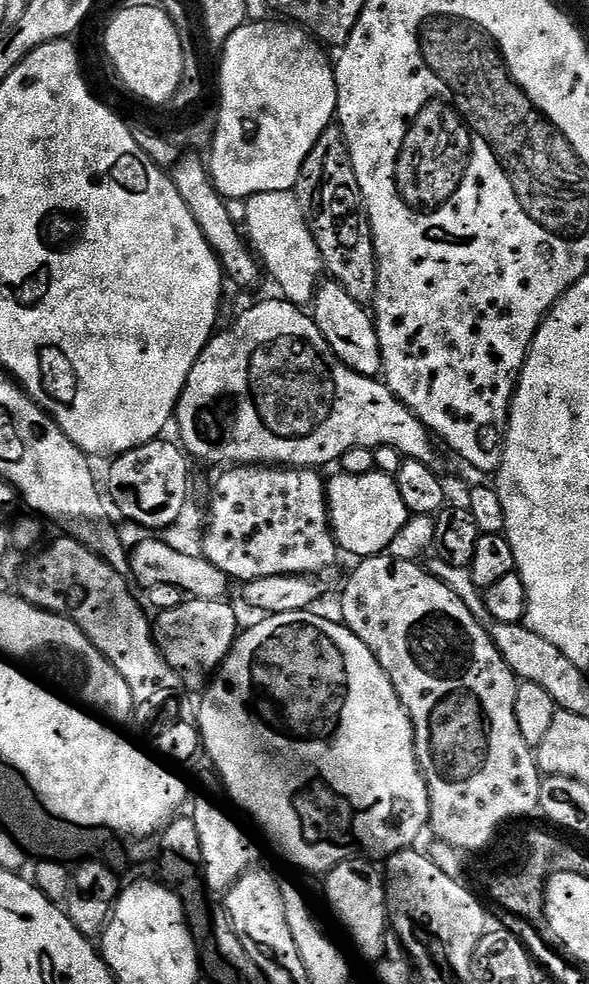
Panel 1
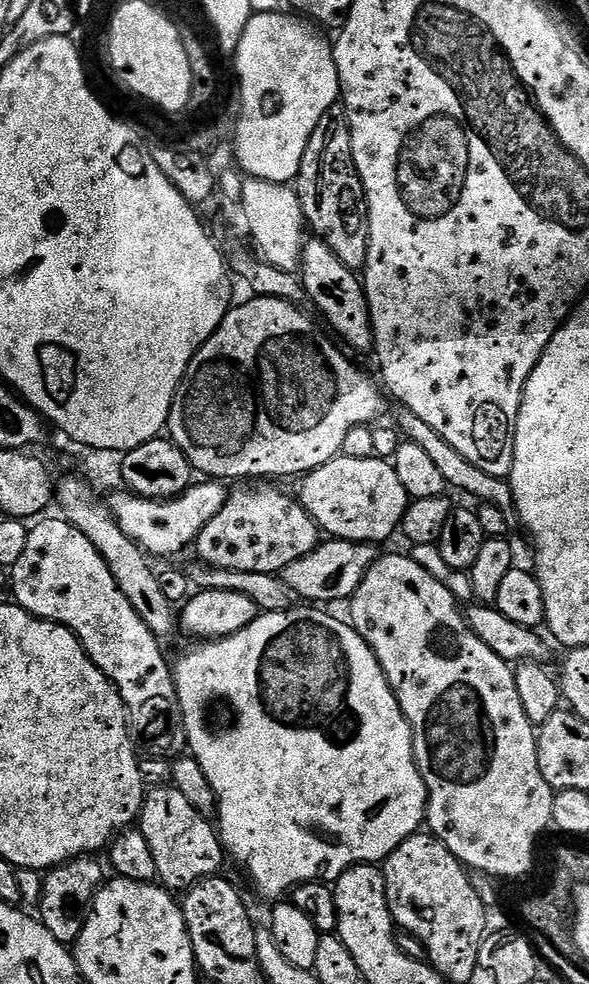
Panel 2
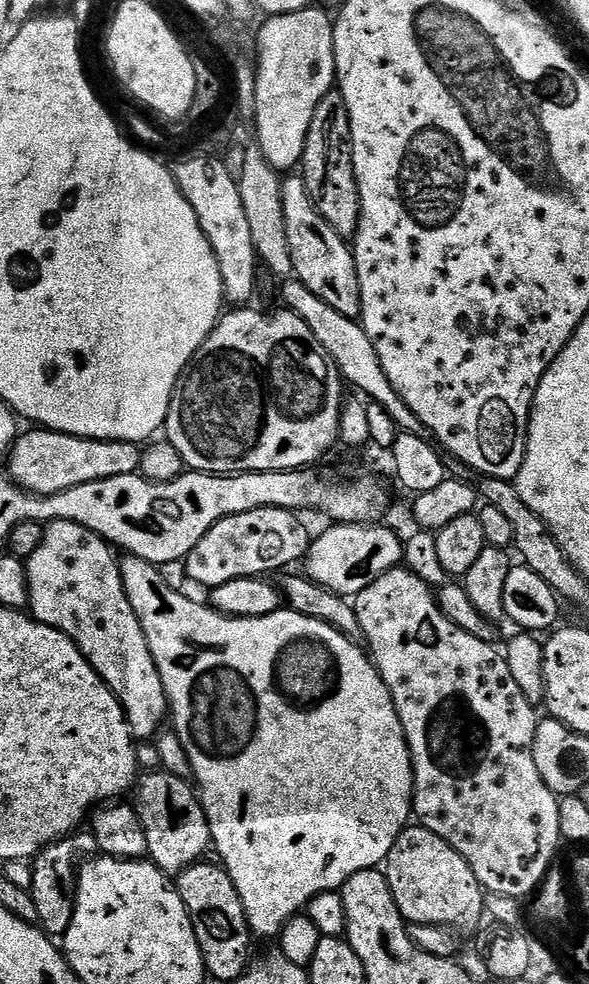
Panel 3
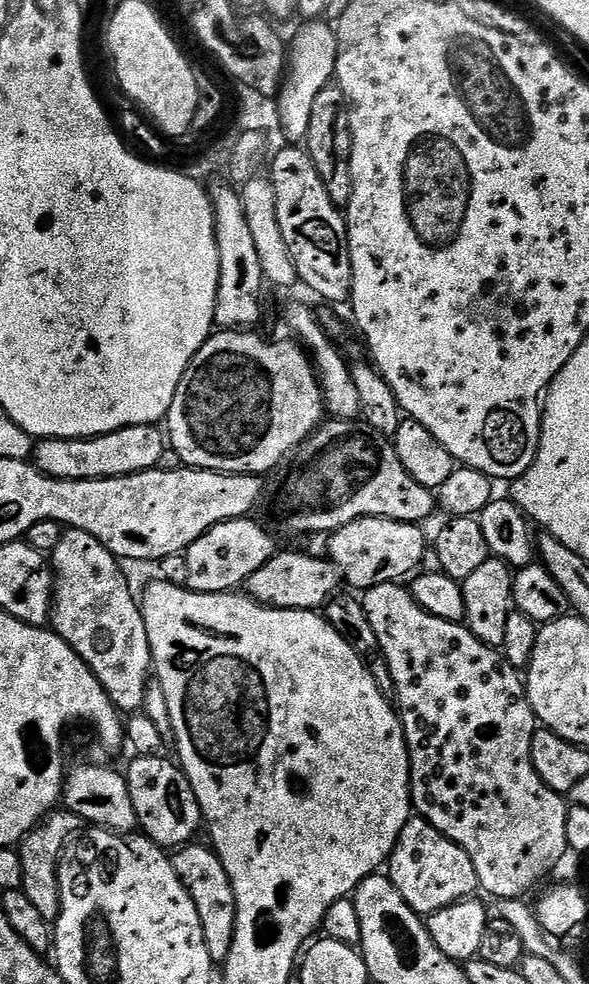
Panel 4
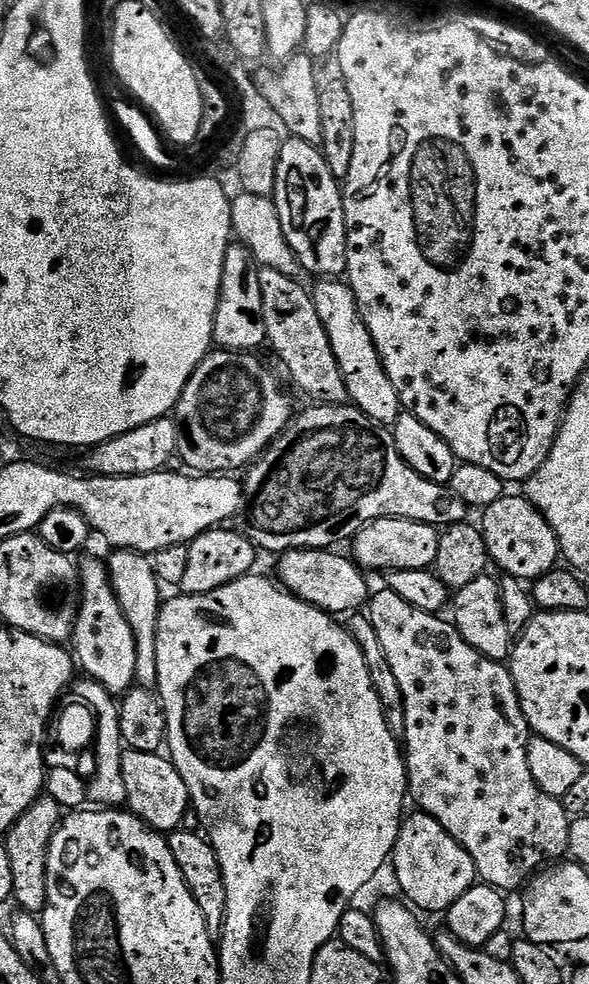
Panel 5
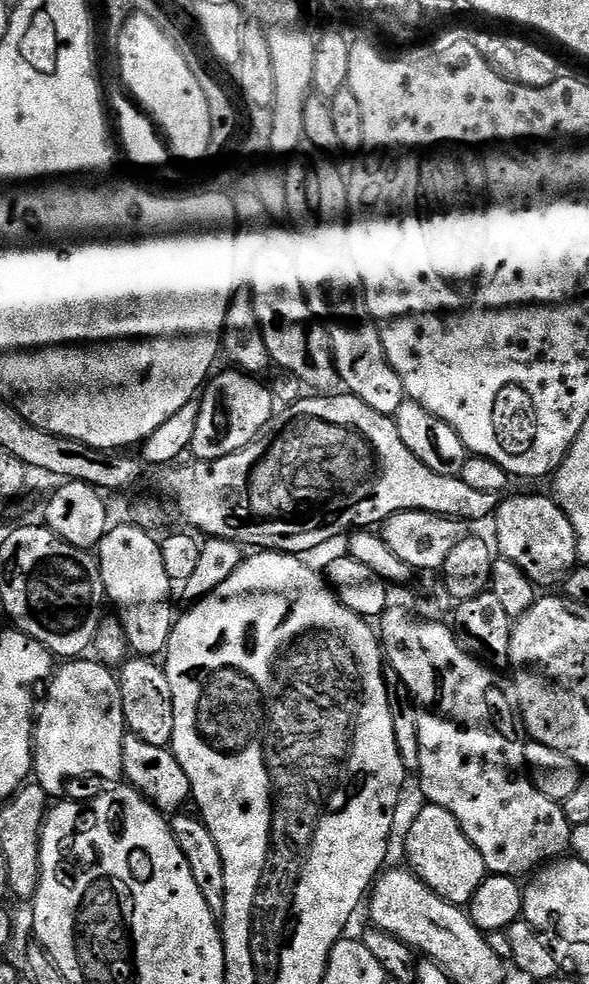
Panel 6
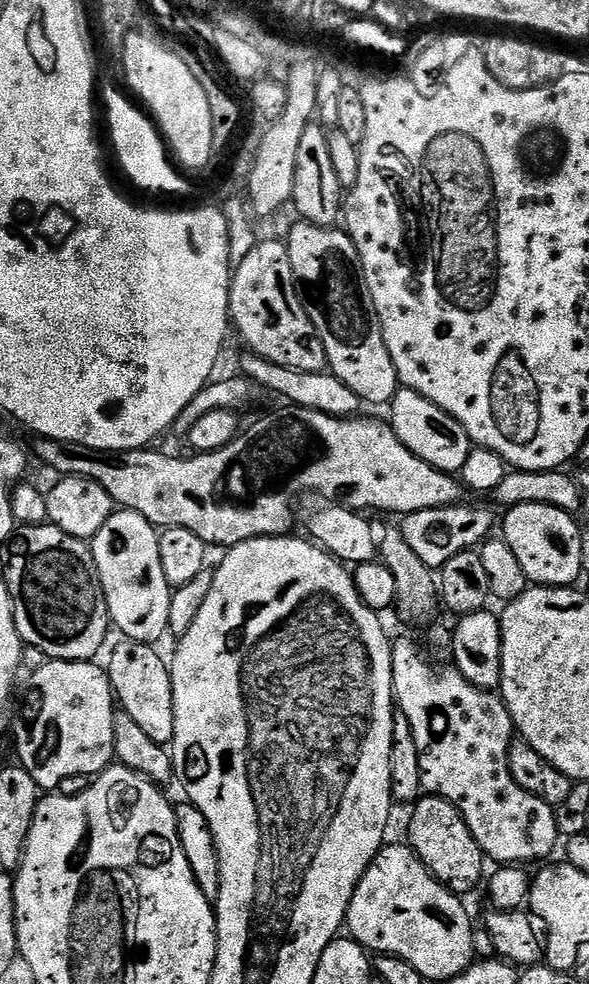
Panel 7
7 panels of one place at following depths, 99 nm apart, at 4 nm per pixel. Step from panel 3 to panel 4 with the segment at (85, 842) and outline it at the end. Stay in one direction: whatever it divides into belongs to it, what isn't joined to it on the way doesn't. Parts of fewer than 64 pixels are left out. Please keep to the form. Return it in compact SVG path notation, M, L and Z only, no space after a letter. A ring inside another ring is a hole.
M53 810L18 845L22 858L22 891L50 925L55 925L56 919L60 917L60 883L58 882L60 855L64 853L66 842L71 841L81 828L82 821L74 813L67 810Z

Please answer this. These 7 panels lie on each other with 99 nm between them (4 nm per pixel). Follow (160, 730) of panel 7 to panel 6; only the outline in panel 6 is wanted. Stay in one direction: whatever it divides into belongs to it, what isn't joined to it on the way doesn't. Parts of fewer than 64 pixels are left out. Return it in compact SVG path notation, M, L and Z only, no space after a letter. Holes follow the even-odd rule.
M128 658L118 668L118 697L125 718L125 729L131 735L150 742L150 746L167 748L174 734L174 710L170 682L163 667L152 658Z

